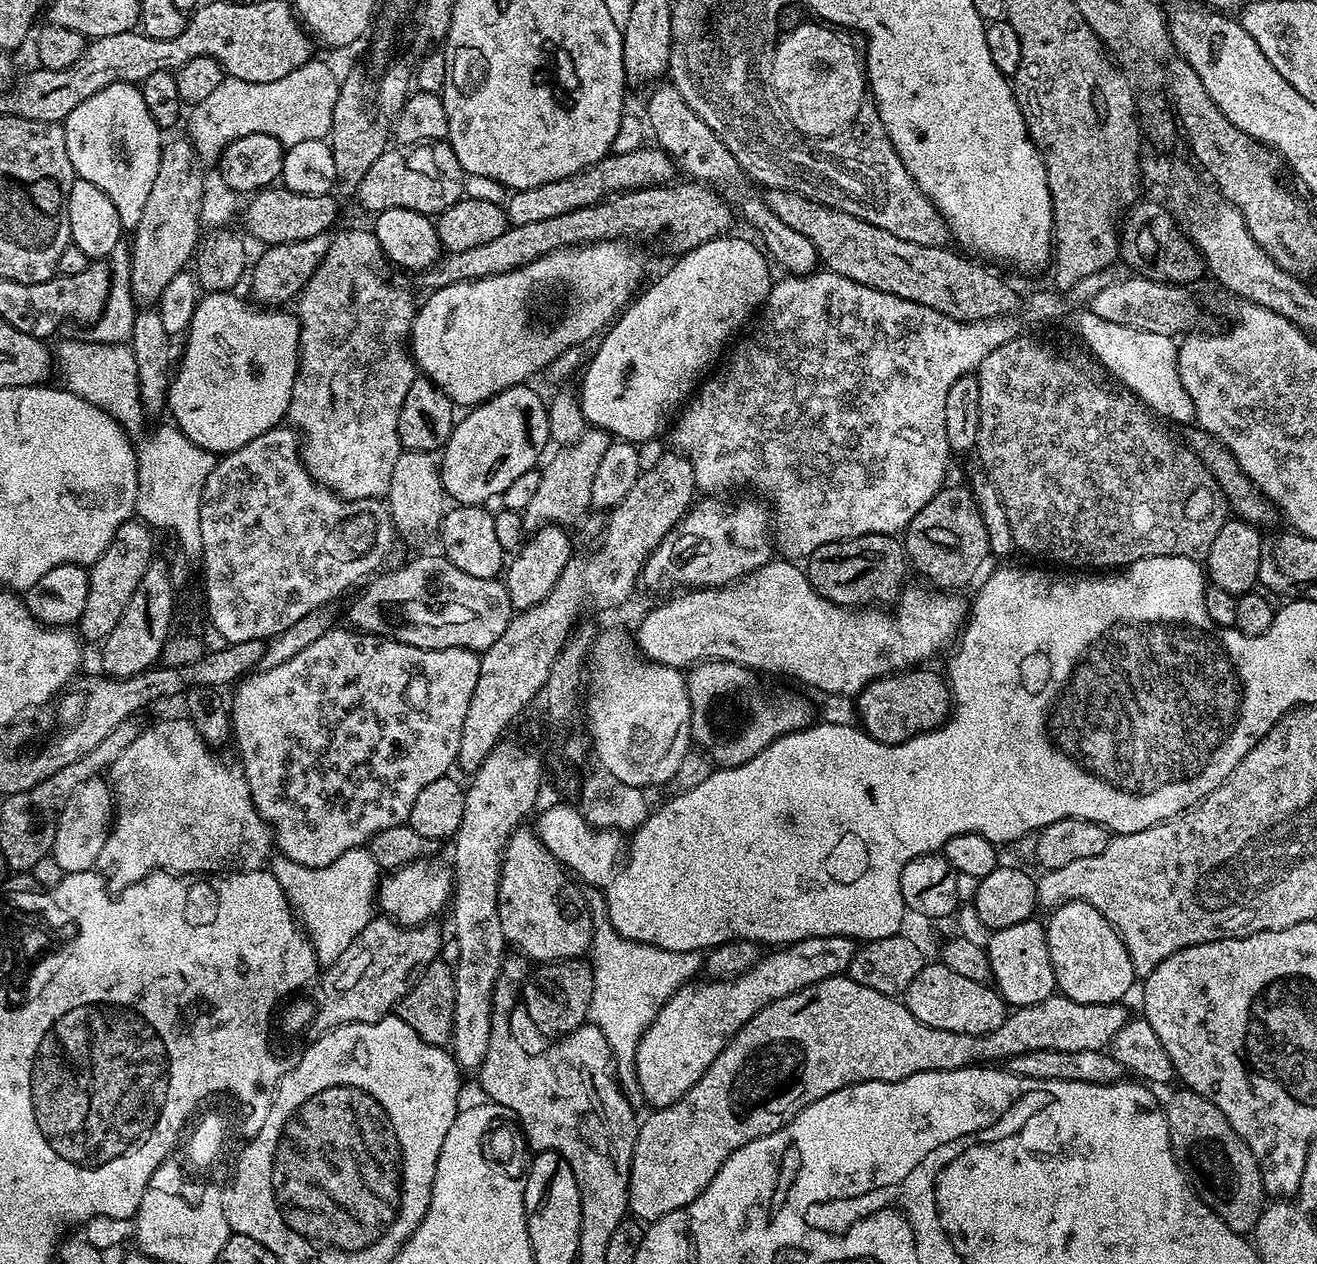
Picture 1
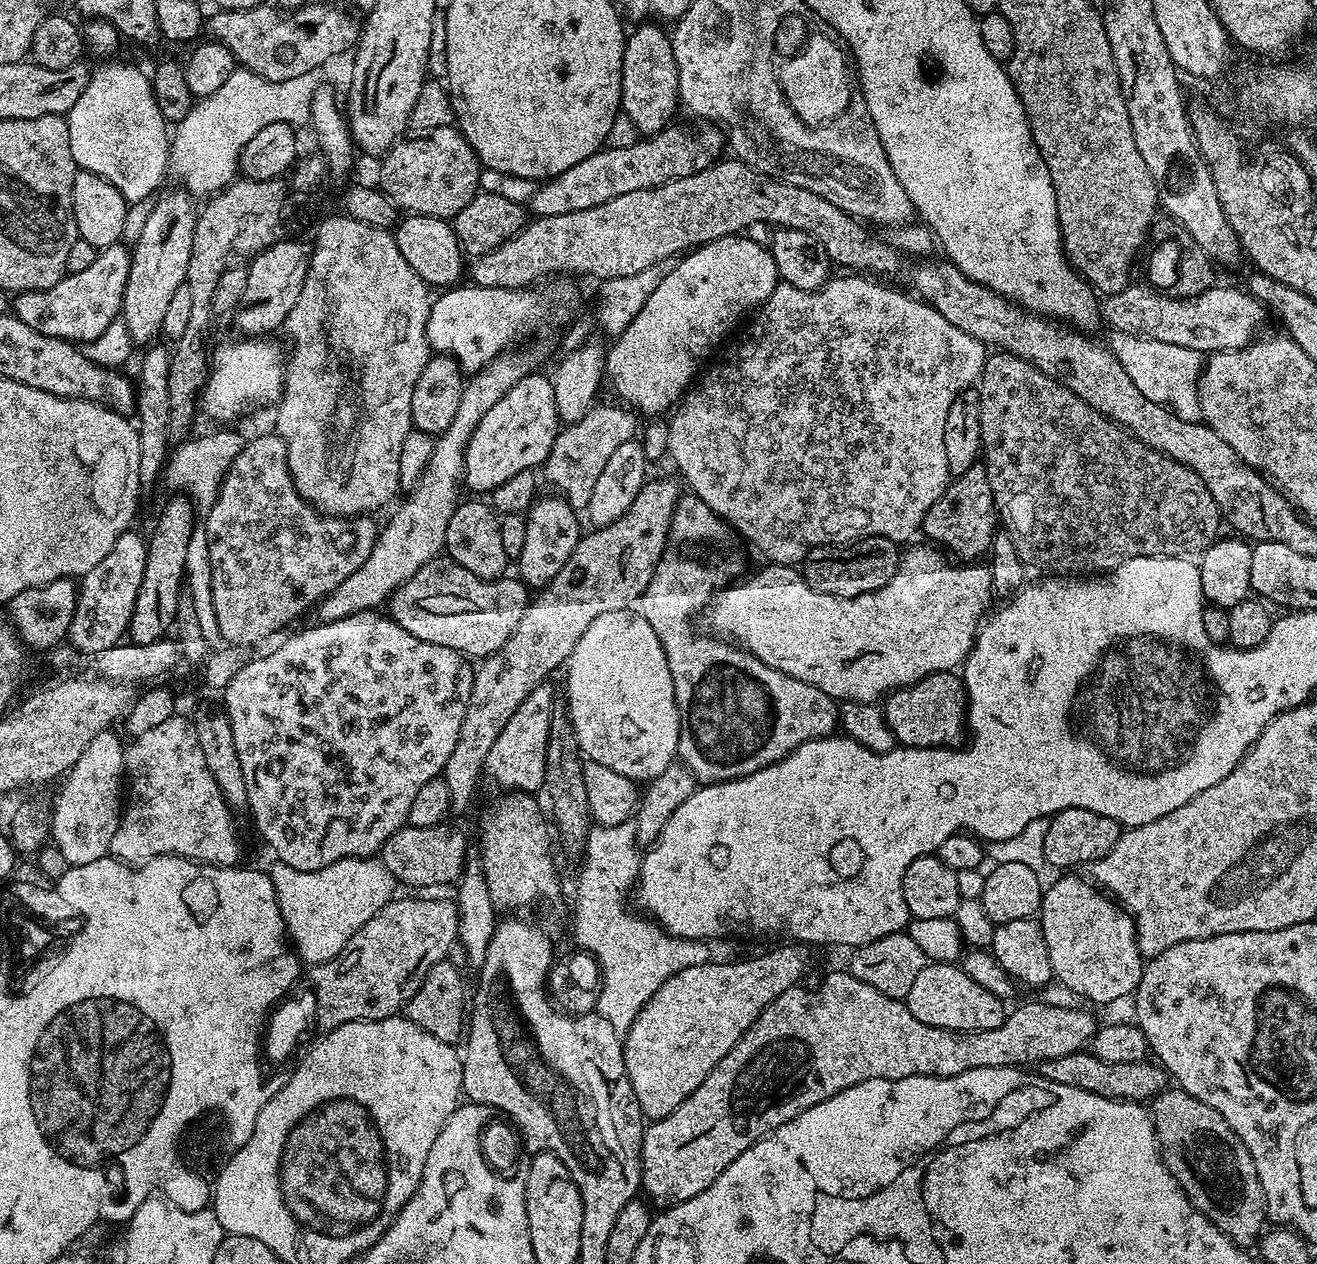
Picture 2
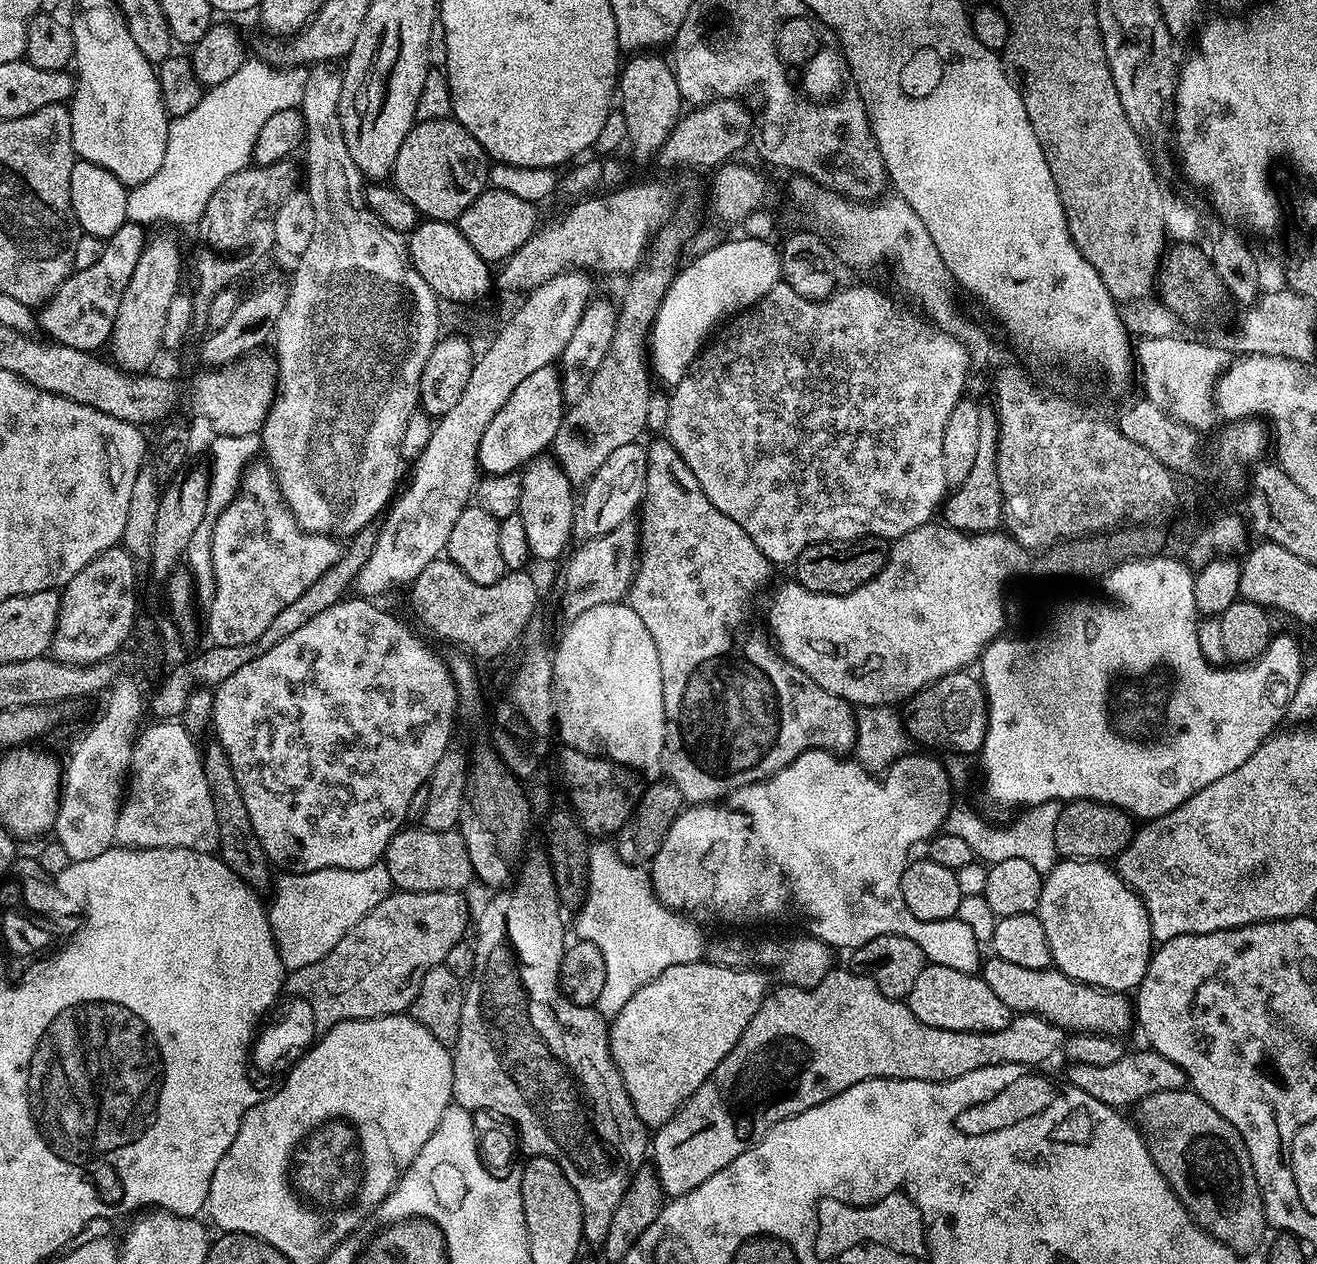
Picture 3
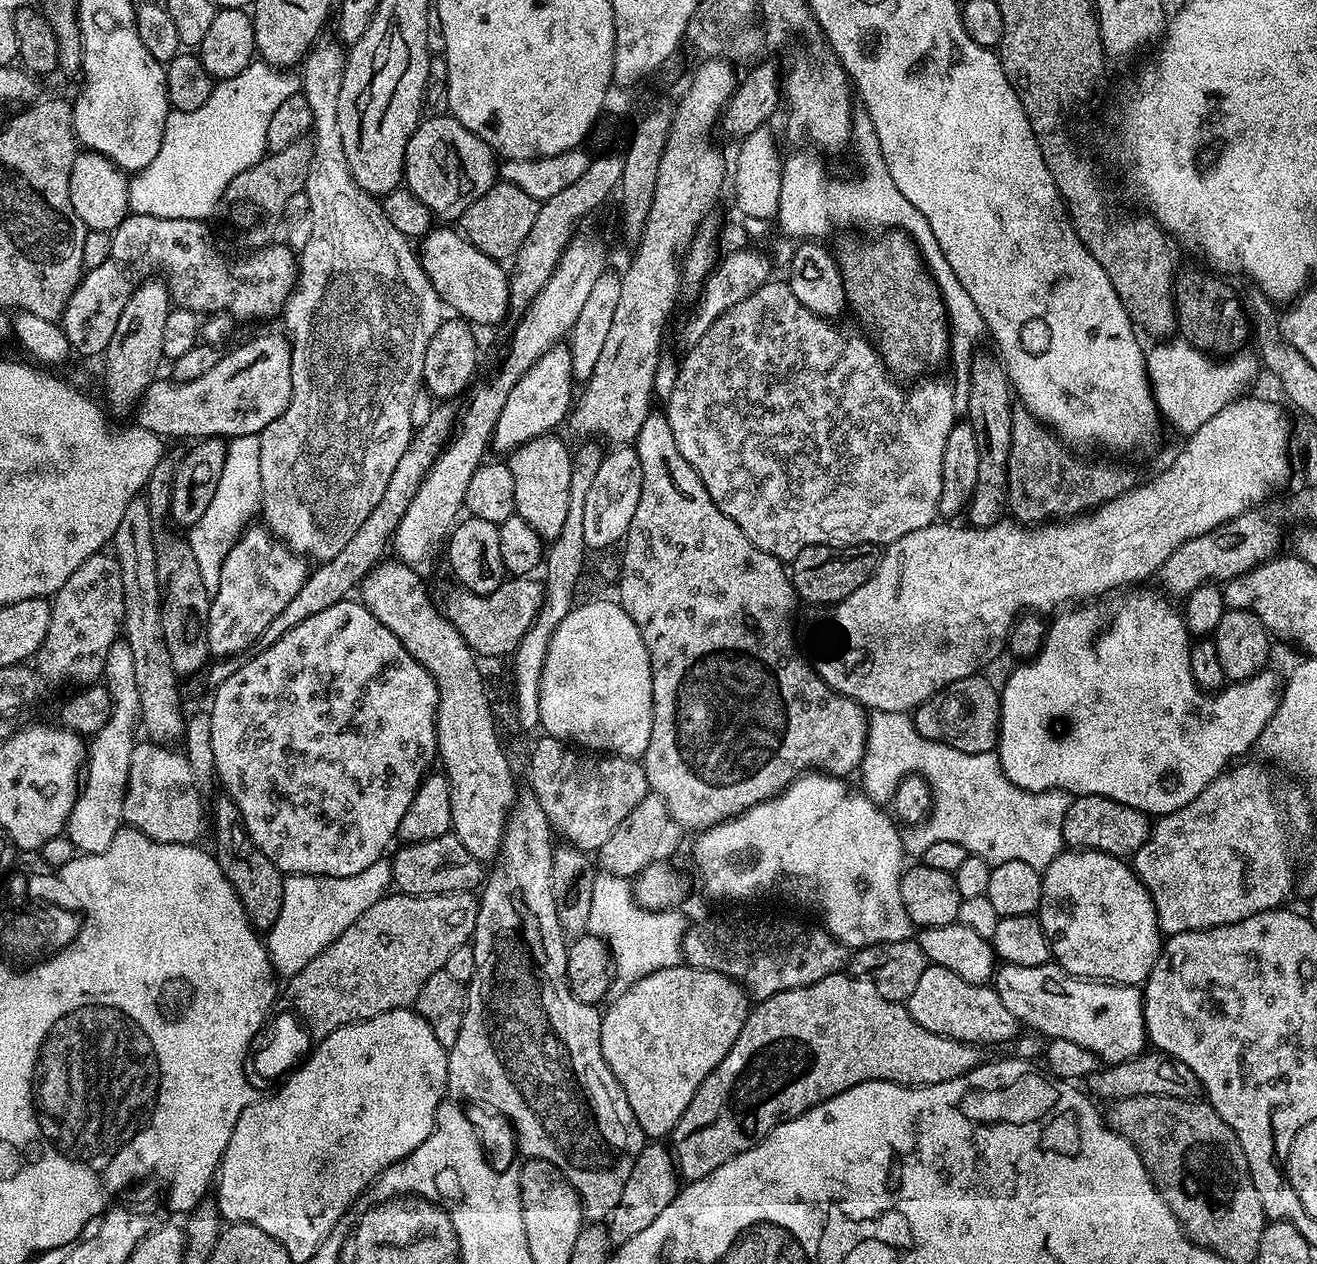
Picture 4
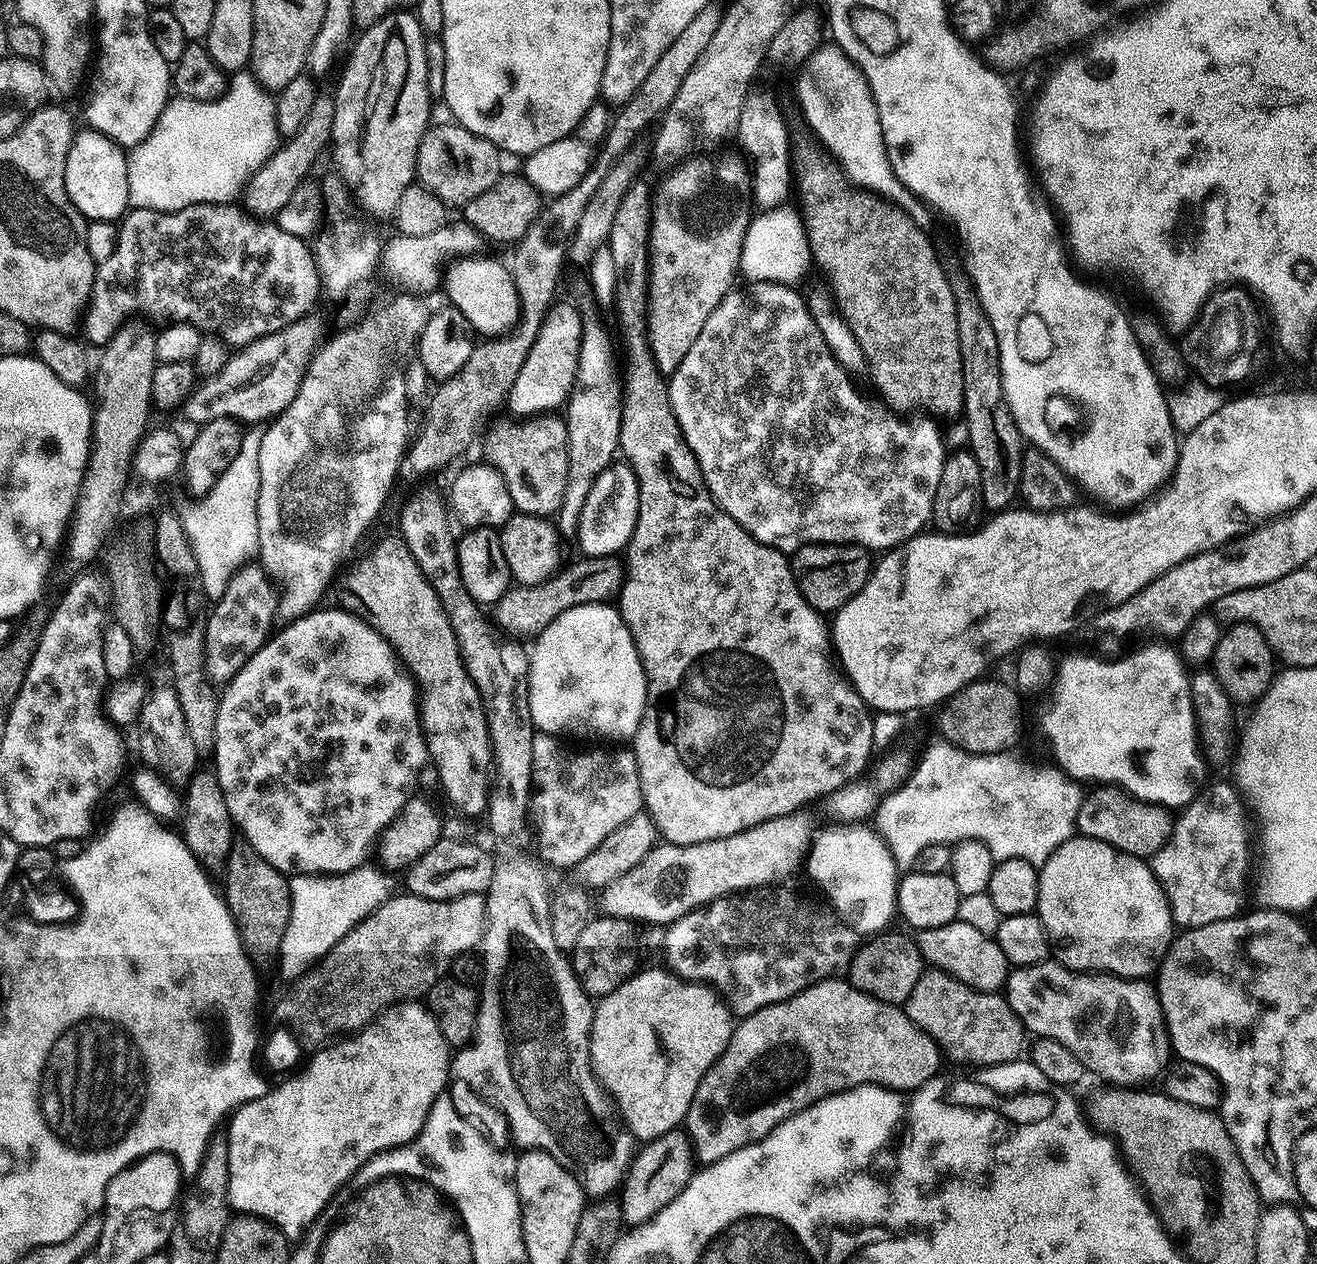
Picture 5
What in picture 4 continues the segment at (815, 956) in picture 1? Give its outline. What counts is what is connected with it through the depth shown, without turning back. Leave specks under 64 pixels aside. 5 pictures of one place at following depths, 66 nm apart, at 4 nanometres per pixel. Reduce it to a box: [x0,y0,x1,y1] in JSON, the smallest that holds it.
[600,962,750,1137]

